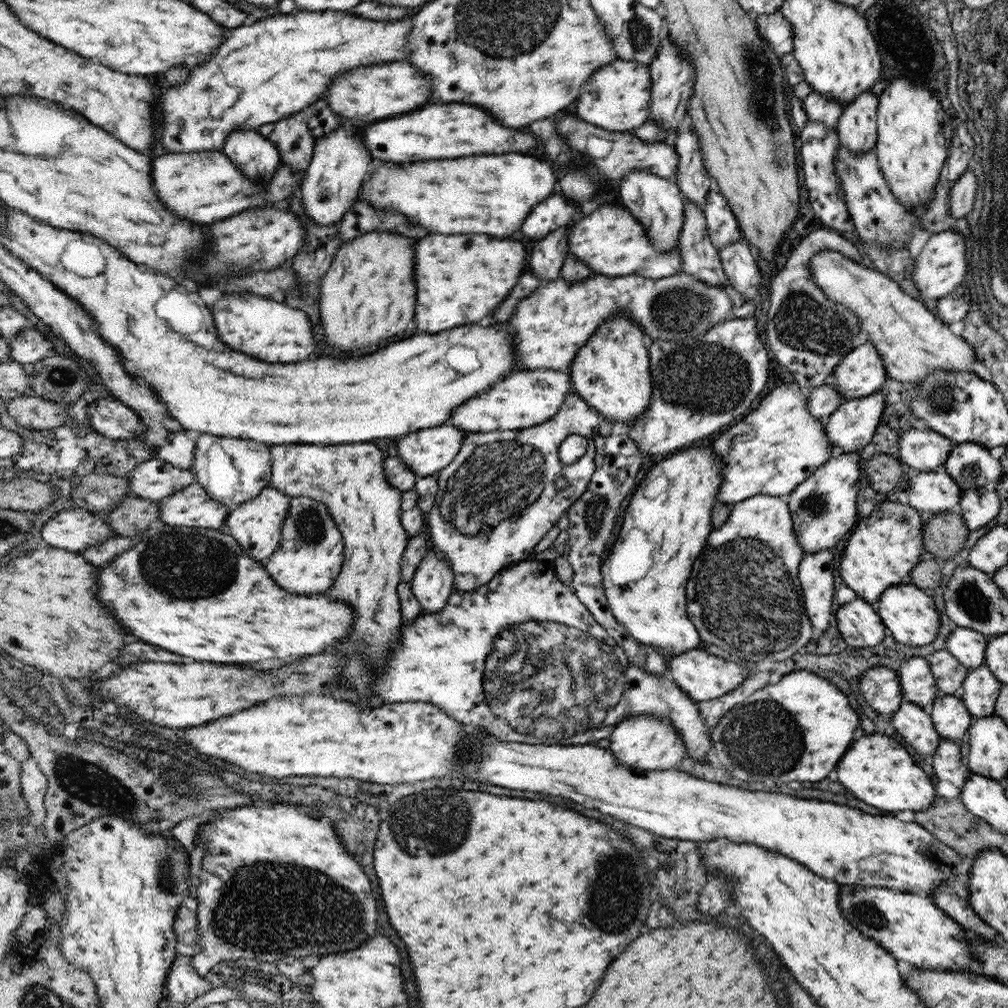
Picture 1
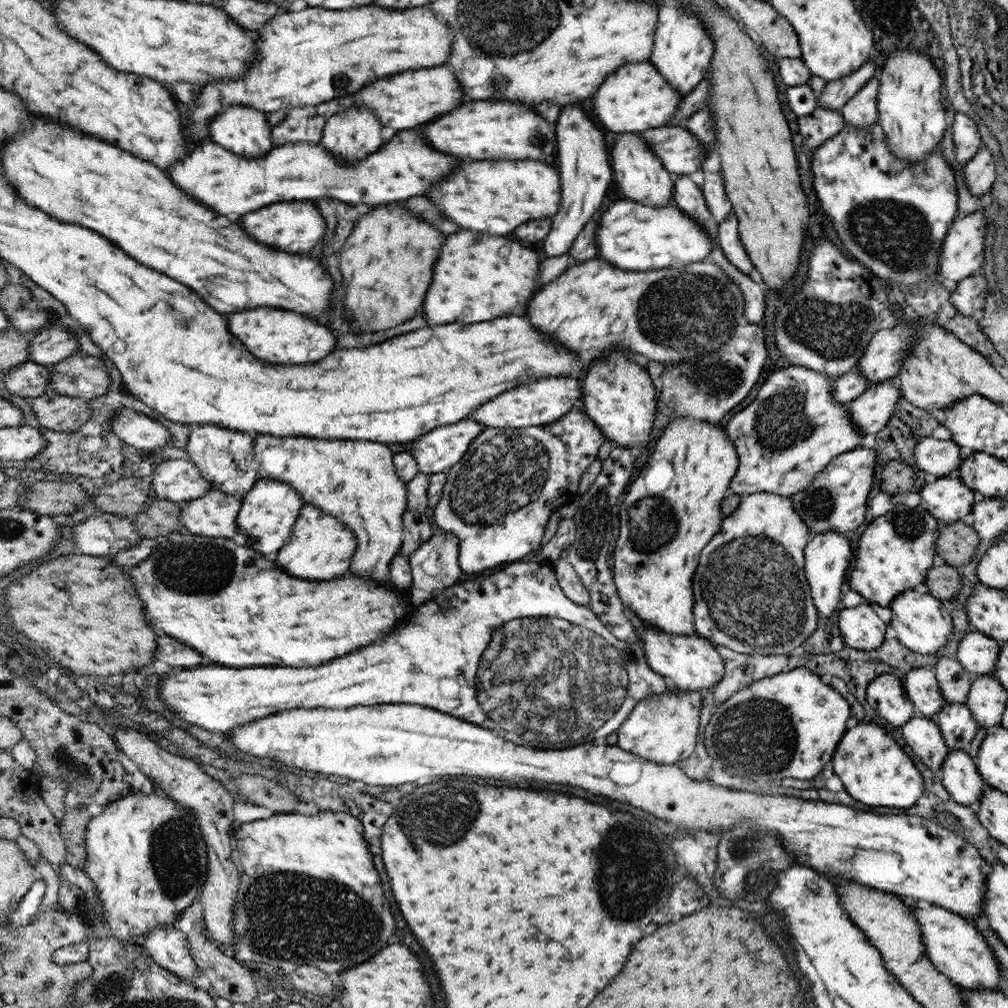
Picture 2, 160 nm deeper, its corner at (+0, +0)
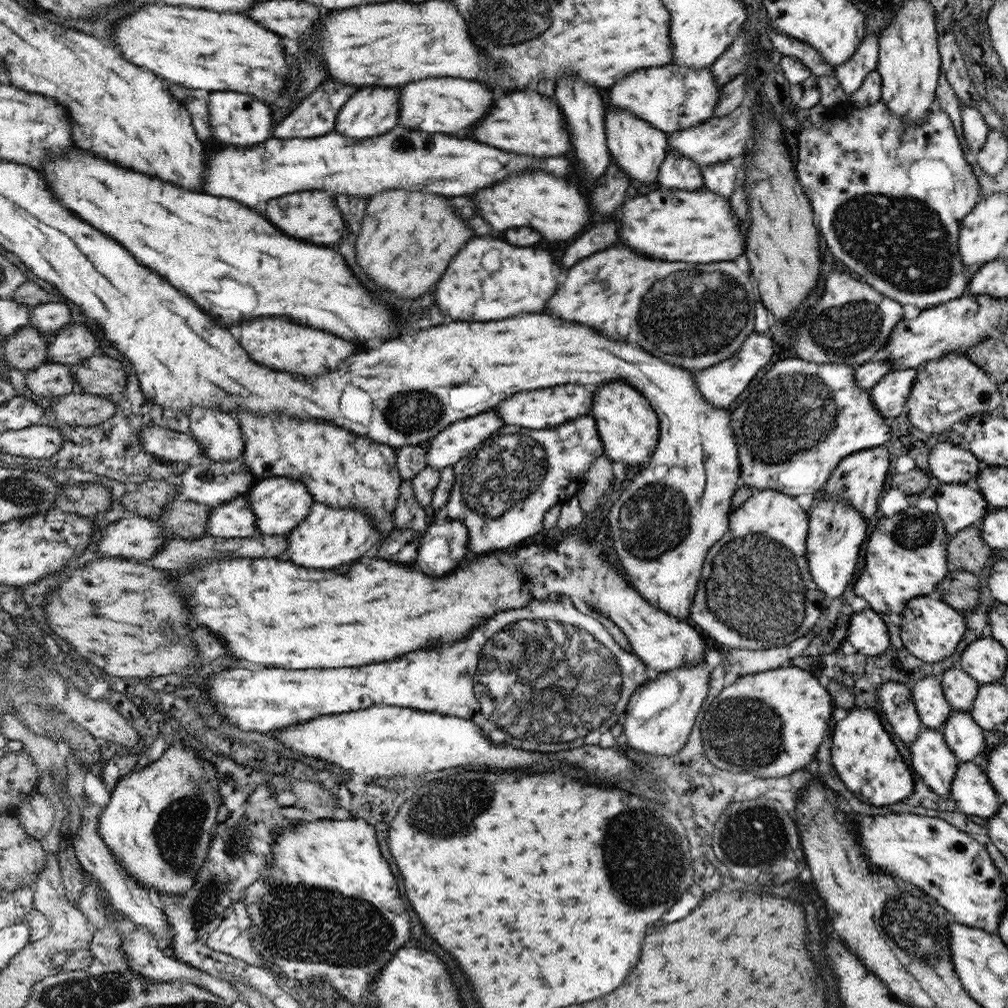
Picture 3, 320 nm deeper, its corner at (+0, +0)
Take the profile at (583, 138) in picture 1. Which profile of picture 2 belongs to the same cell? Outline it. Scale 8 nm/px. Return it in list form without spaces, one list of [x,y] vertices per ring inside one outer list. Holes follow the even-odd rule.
[[[664,126],[636,132],[642,135],[650,150],[655,152],[672,175],[689,175],[703,170],[709,152],[704,152],[699,138],[686,127]]]

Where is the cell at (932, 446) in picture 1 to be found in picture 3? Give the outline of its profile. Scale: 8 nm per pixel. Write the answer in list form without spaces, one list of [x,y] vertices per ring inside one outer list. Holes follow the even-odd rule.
[[[940,442],[928,457],[928,470],[942,484],[972,484],[981,470],[981,461],[964,445]]]

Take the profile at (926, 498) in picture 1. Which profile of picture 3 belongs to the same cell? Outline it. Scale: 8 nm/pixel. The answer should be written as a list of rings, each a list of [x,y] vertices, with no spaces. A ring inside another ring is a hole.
[[[942,484],[934,493],[933,499],[937,502],[937,515],[945,522],[946,532],[952,536],[973,524],[980,525],[990,511],[990,505],[972,484]]]

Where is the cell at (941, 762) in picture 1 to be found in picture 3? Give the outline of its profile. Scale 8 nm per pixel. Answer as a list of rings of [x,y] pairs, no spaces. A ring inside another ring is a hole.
[[[973,761],[959,763],[957,776],[951,786],[951,796],[958,811],[984,819],[992,818],[1001,805],[987,774]]]

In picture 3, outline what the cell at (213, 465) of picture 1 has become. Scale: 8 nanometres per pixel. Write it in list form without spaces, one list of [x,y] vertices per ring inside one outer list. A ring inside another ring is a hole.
[[[204,406],[190,408],[187,413],[189,425],[192,426],[189,433],[203,446],[205,457],[208,460],[214,462],[241,460],[245,447],[245,436],[242,434],[240,422],[233,414],[224,414],[218,408],[204,408]]]

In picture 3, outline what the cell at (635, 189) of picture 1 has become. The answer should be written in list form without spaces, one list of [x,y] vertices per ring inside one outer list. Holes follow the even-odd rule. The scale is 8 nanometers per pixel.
[[[610,107],[606,111],[606,136],[609,137],[610,153],[617,165],[631,176],[632,183],[640,193],[648,193],[661,188],[660,166],[668,154],[667,132],[651,125],[638,115],[626,109]]]

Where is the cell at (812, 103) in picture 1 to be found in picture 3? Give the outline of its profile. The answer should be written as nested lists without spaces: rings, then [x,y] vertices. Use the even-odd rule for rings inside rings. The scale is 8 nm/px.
[[[867,34],[857,51],[835,68],[835,78],[848,96],[856,92],[864,78],[877,68],[878,57],[879,39],[876,35]]]

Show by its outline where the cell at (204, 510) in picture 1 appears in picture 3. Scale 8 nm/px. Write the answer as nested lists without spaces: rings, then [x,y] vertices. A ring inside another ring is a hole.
[[[242,497],[212,506],[211,515],[207,520],[207,534],[216,538],[252,537],[254,534],[258,534],[258,530],[258,520],[255,512],[251,509],[251,502]]]

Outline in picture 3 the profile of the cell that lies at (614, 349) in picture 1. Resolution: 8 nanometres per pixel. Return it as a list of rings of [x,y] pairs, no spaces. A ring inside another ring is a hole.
[[[613,381],[594,389],[591,416],[597,420],[601,440],[605,443],[606,456],[623,467],[648,462],[660,439],[660,418],[637,388],[626,381]]]

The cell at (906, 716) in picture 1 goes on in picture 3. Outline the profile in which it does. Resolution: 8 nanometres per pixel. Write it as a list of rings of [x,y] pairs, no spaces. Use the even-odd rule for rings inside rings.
[[[923,727],[910,749],[912,768],[916,774],[920,774],[922,782],[938,796],[950,797],[960,762],[942,731]]]

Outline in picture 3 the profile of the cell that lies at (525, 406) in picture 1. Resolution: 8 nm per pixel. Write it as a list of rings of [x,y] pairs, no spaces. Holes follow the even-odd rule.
[[[564,384],[564,386],[554,386],[550,388],[540,388],[538,390],[526,390],[512,395],[506,402],[494,408],[494,412],[502,417],[508,426],[532,428],[543,430],[560,426],[571,420],[578,419],[582,415],[589,415],[593,409],[594,389],[587,386],[574,386],[574,384]]]

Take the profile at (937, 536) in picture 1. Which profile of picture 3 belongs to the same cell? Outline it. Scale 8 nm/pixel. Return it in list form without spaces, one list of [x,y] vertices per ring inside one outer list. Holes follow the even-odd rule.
[[[973,524],[951,537],[947,556],[950,570],[976,573],[988,564],[992,548],[983,541],[980,525]]]

